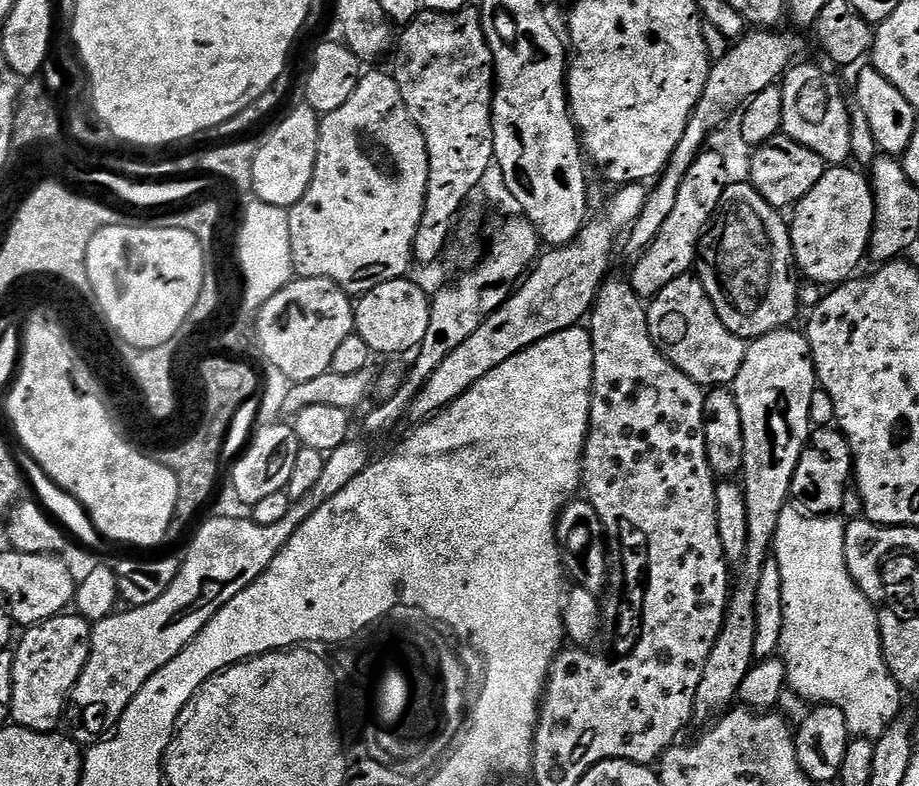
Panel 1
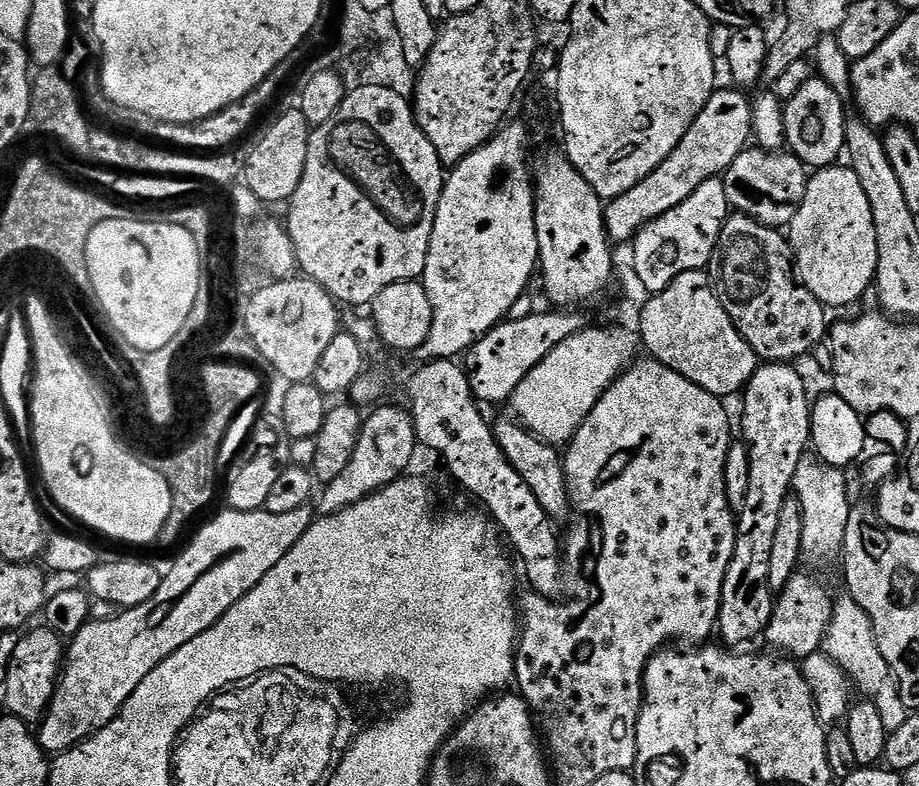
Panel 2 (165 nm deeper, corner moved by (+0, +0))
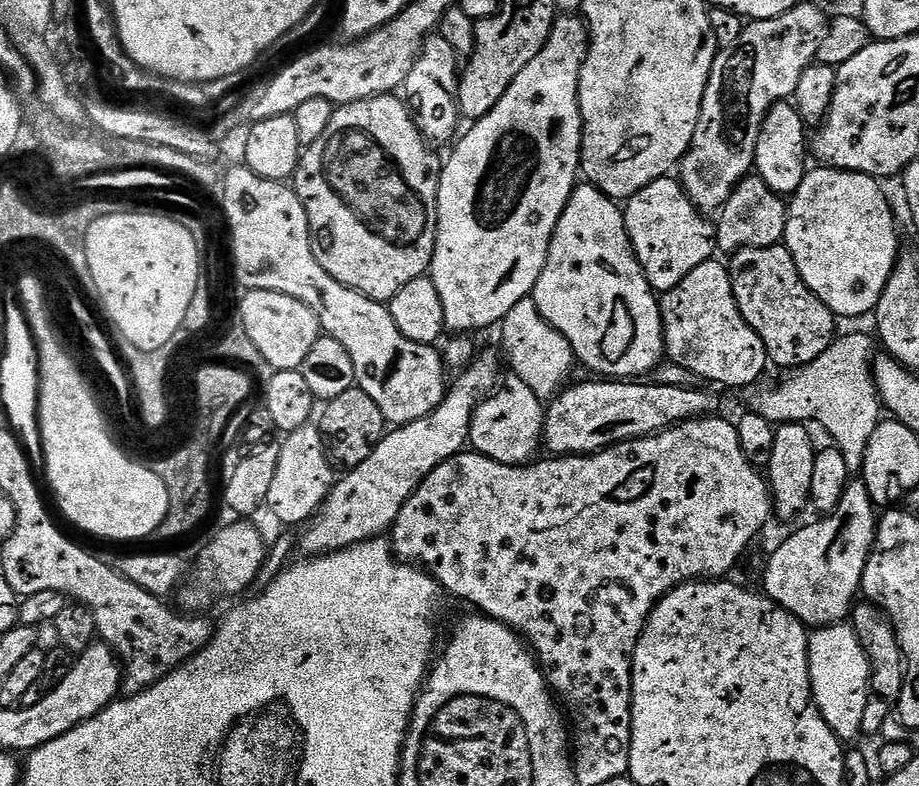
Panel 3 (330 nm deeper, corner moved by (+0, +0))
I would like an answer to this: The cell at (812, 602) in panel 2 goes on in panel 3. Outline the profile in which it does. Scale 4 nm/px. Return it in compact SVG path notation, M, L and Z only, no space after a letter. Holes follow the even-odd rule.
M862 480L851 481L837 508L818 519L792 533L773 552L762 585L766 596L812 630L851 617L879 523L877 509Z

